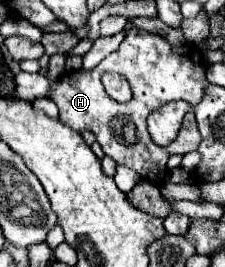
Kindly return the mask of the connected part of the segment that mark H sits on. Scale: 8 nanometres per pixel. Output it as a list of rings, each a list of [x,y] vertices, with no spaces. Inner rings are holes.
[[[130,29],[124,37],[124,41],[120,43],[120,47],[110,53],[94,71],[72,71],[72,73],[64,73],[60,79],[56,79],[50,87],[50,93],[48,97],[58,105],[58,111],[60,111],[60,121],[68,127],[72,127],[74,131],[92,131],[96,135],[96,141],[102,145],[104,153],[108,157],[112,157],[116,163],[122,163],[122,165],[128,165],[132,167],[134,171],[138,171],[144,179],[150,179],[150,181],[162,181],[166,179],[166,161],[170,155],[174,153],[182,153],[182,151],[196,151],[198,145],[200,145],[200,133],[198,133],[198,125],[196,125],[196,119],[194,119],[194,113],[186,113],[186,119],[180,127],[180,133],[178,137],[166,145],[166,147],[156,147],[146,131],[146,117],[158,109],[160,105],[164,105],[166,101],[172,101],[172,99],[184,99],[188,101],[190,105],[196,105],[202,95],[204,95],[204,89],[208,85],[206,81],[206,75],[204,75],[204,55],[200,53],[198,47],[190,45],[190,43],[184,43],[184,45],[170,45],[166,39],[154,35],[154,33],[146,33],[146,31],[140,31],[140,29]],[[108,71],[108,73],[118,73],[122,77],[128,79],[130,83],[130,89],[132,89],[132,99],[128,103],[118,103],[118,101],[112,101],[104,87],[102,87],[102,81],[100,81],[100,75]]]

